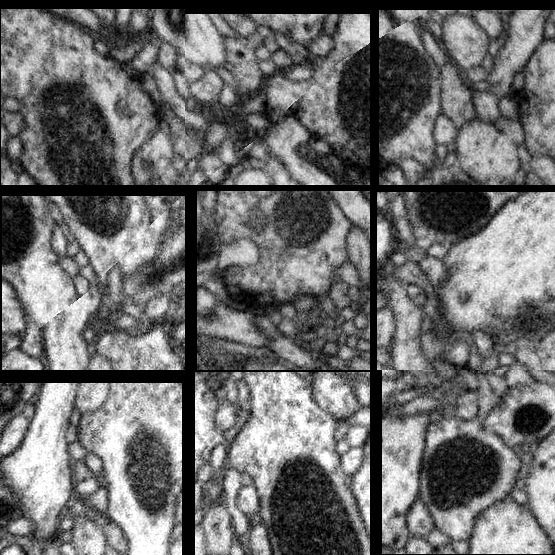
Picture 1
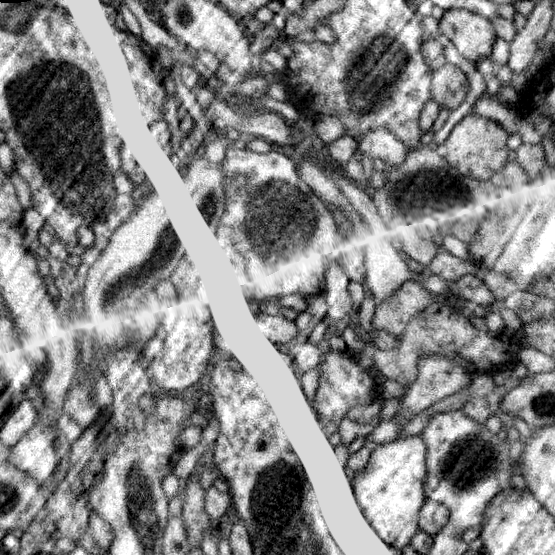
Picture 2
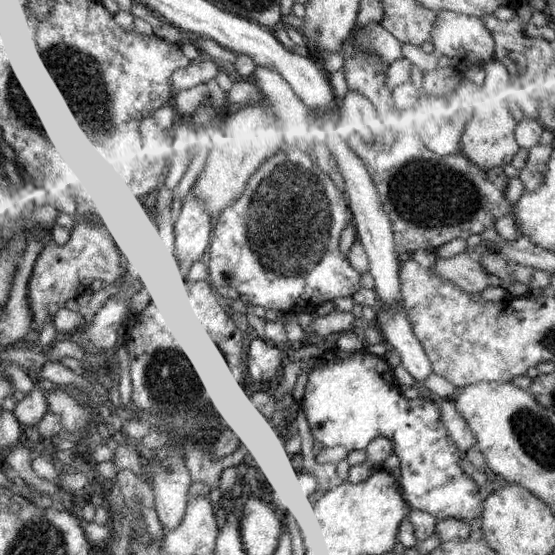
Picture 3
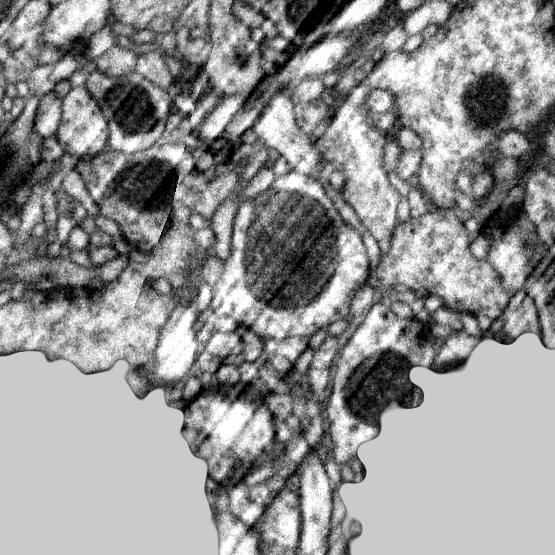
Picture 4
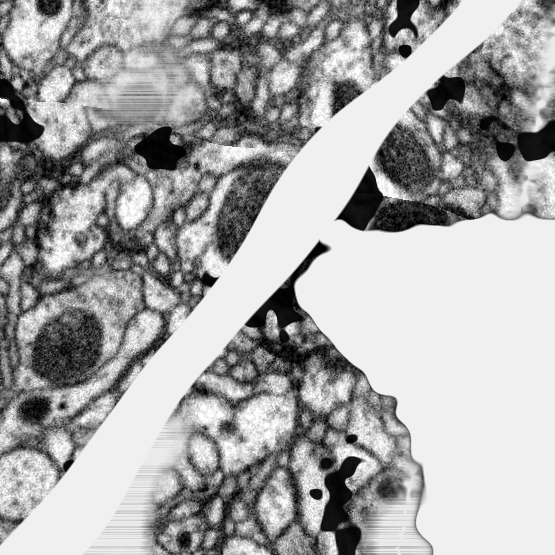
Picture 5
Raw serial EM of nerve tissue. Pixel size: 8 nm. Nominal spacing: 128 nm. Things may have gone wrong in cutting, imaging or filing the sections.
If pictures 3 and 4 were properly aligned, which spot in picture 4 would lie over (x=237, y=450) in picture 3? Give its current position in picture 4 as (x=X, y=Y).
(x=309, y=460)

